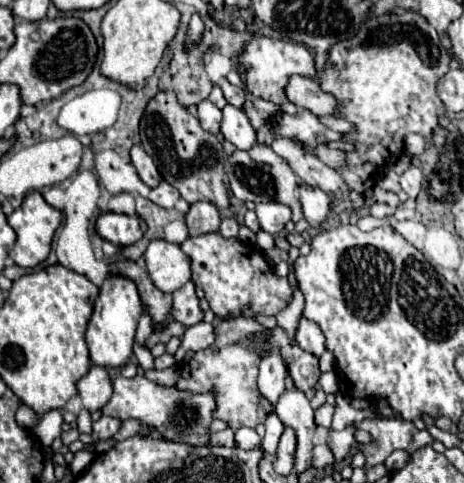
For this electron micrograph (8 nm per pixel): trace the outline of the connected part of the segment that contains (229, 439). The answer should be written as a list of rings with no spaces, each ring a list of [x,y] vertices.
[[[227,428],[227,430],[223,430],[223,432],[215,432],[215,434],[211,434],[211,444],[215,444],[215,442],[233,448],[233,446],[235,446],[235,442],[233,442],[233,430]]]

